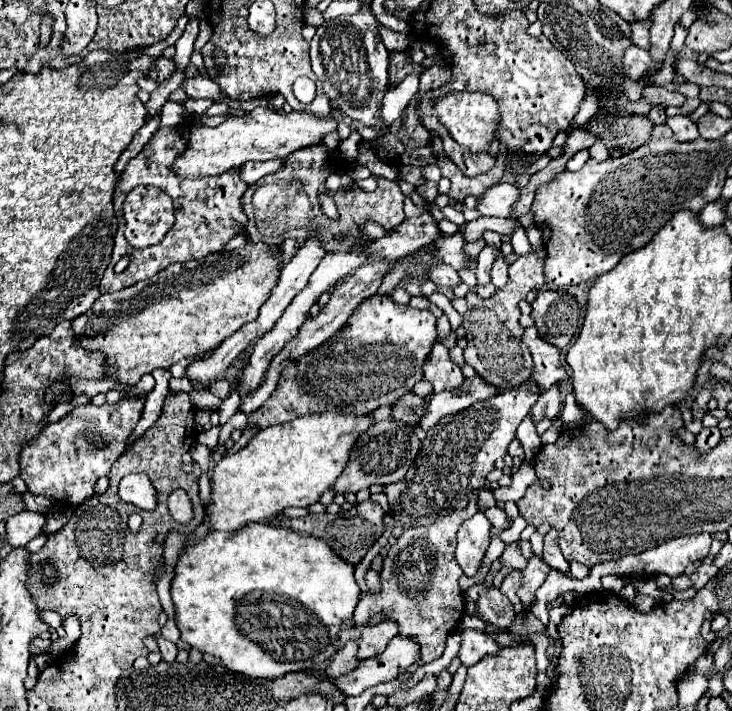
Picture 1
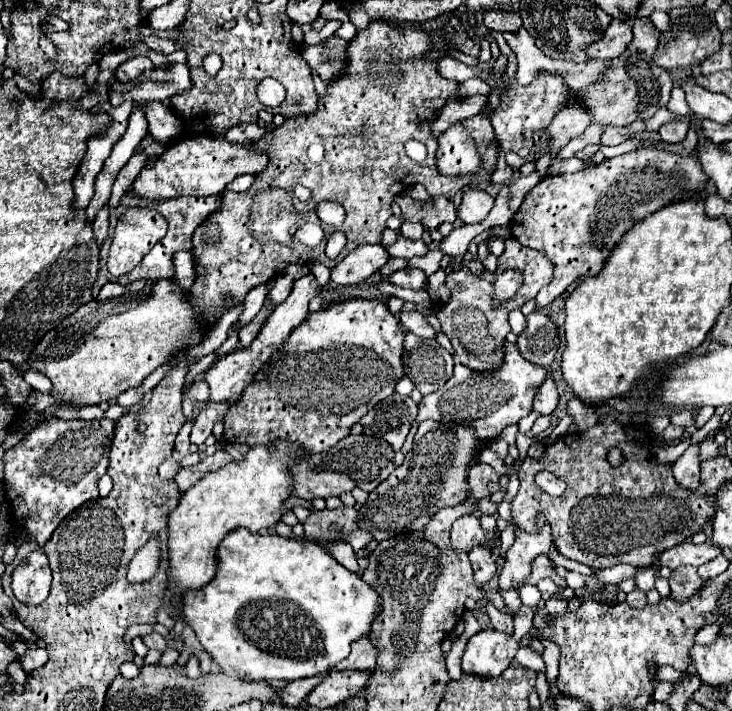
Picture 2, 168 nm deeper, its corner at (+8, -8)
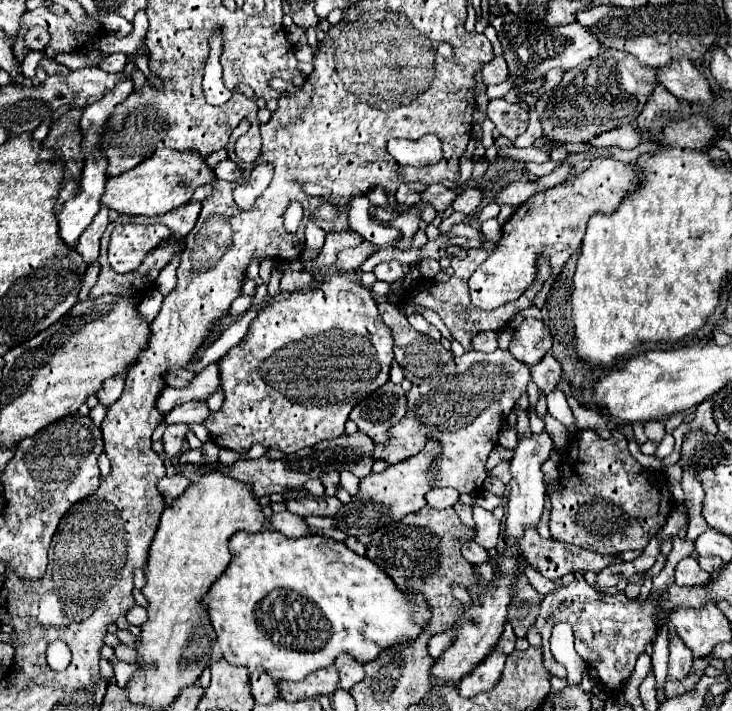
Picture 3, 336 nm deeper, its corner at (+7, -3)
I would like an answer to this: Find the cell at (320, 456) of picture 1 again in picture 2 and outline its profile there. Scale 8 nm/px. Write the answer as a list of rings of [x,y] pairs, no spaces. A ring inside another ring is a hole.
[[[275,439],[271,449],[269,445],[255,445],[243,461],[231,461],[207,473],[183,493],[177,509],[169,515],[169,577],[173,595],[181,597],[183,591],[199,589],[213,579],[217,569],[215,549],[229,531],[245,527],[251,533],[259,533],[281,519],[285,501],[293,497],[291,465],[301,463],[309,455],[311,451],[287,439]]]

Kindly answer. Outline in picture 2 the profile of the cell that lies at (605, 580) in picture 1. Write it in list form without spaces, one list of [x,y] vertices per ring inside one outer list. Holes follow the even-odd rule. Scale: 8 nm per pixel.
[[[539,515],[537,523],[537,533],[525,533],[521,529],[515,531],[515,543],[507,551],[505,565],[499,573],[499,589],[509,591],[515,589],[515,585],[523,585],[531,575],[531,561],[551,549],[551,527],[543,519],[543,515]]]

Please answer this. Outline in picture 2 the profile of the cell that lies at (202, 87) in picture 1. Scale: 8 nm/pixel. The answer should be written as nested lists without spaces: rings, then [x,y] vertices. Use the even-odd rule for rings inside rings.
[[[175,63],[169,71],[145,71],[139,79],[129,83],[113,83],[113,91],[109,95],[111,105],[119,105],[123,101],[163,101],[175,95],[181,95],[193,87],[189,77],[189,67],[185,63]]]

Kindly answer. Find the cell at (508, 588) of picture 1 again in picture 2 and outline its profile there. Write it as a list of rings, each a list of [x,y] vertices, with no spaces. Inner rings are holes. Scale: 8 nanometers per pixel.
[[[489,601],[489,603],[487,603],[487,613],[489,613],[489,619],[491,619],[493,629],[503,631],[503,633],[507,633],[507,635],[511,635],[511,633],[513,633],[513,615],[499,611],[499,609],[495,607],[495,603],[493,603],[493,601]]]

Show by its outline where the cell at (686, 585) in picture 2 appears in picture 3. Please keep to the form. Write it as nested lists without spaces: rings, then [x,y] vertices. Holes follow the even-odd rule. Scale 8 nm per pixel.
[[[694,558],[680,560],[678,566],[676,566],[674,576],[676,576],[676,584],[678,586],[688,586],[688,588],[692,588],[692,586],[706,586],[712,580],[712,574],[704,572]]]

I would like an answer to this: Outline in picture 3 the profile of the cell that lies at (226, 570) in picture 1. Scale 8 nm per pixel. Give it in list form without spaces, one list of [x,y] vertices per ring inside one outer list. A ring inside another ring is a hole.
[[[260,530],[256,534],[248,534],[248,532],[234,534],[234,540],[230,540],[230,552],[232,552],[232,560],[230,560],[228,568],[224,570],[224,574],[212,584],[208,596],[204,598],[204,604],[208,608],[208,616],[212,620],[212,626],[218,634],[218,644],[222,648],[222,654],[234,666],[246,666],[248,670],[260,670],[260,672],[266,672],[266,674],[278,678],[278,680],[302,680],[308,674],[334,664],[334,658],[338,654],[350,654],[352,658],[356,658],[362,664],[372,662],[378,654],[382,654],[384,650],[388,650],[396,644],[414,642],[418,638],[418,634],[424,630],[424,626],[430,622],[428,602],[422,594],[404,594],[388,578],[388,574],[384,574],[384,570],[380,570],[380,566],[370,562],[366,556],[358,556],[344,542],[338,542],[338,540],[332,540],[326,536],[288,538],[278,530]]]

